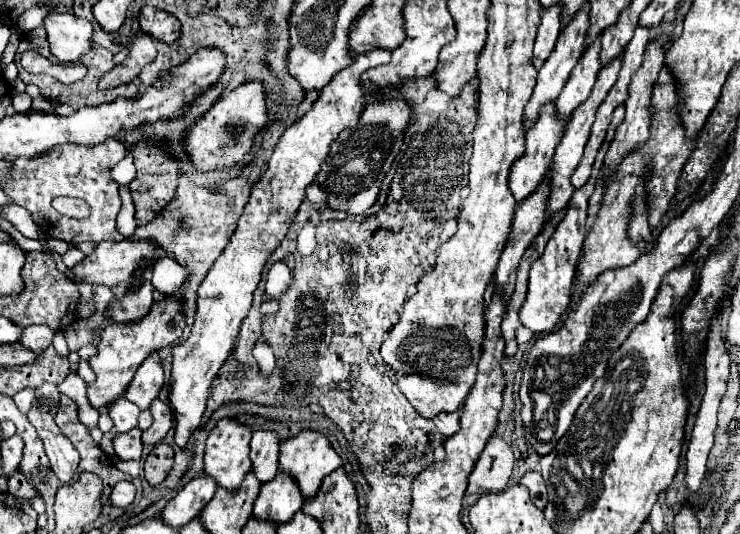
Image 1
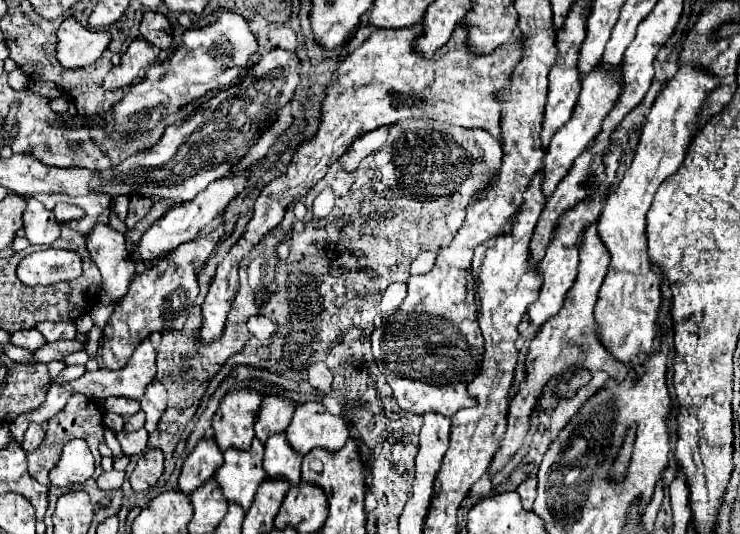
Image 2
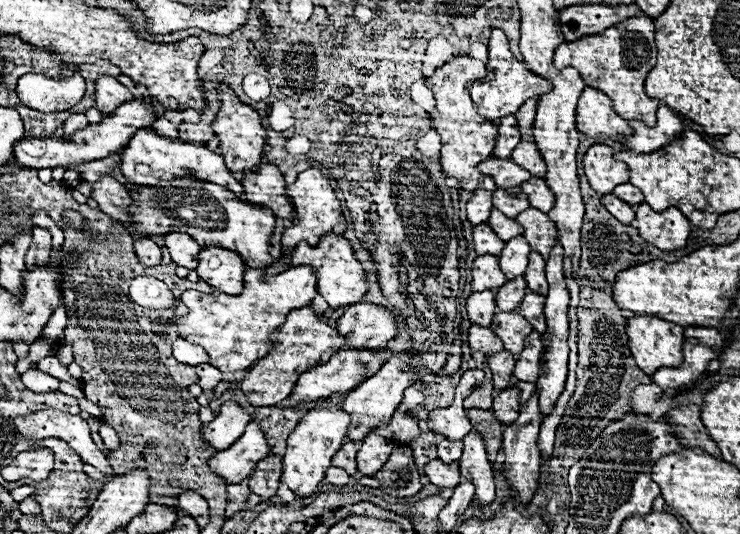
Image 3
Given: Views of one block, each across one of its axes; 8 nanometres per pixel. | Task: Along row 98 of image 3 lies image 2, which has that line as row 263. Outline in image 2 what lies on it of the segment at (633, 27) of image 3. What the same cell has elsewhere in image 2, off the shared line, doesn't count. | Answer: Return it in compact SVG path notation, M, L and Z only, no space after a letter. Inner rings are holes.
M680 68L676 76L664 84L642 126L642 136L632 166L618 188L606 198L606 206L598 220L600 238L610 250L612 262L594 310L596 332L602 346L624 364L632 364L638 354L652 354L656 318L662 302L660 270L648 260L646 250L646 212L650 210L660 184L680 168L686 148L694 136L692 126L696 124L698 110L708 92L712 92L716 86L718 80L714 76L708 76L708 72L696 72L696 68Z

